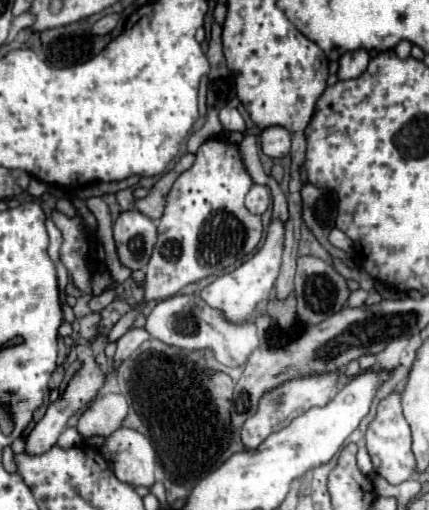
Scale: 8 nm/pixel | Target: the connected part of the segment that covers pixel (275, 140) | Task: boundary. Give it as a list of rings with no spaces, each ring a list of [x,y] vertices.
[[[278,125],[266,127],[260,135],[260,145],[268,157],[280,159],[290,153],[290,131],[284,127],[278,127]]]

